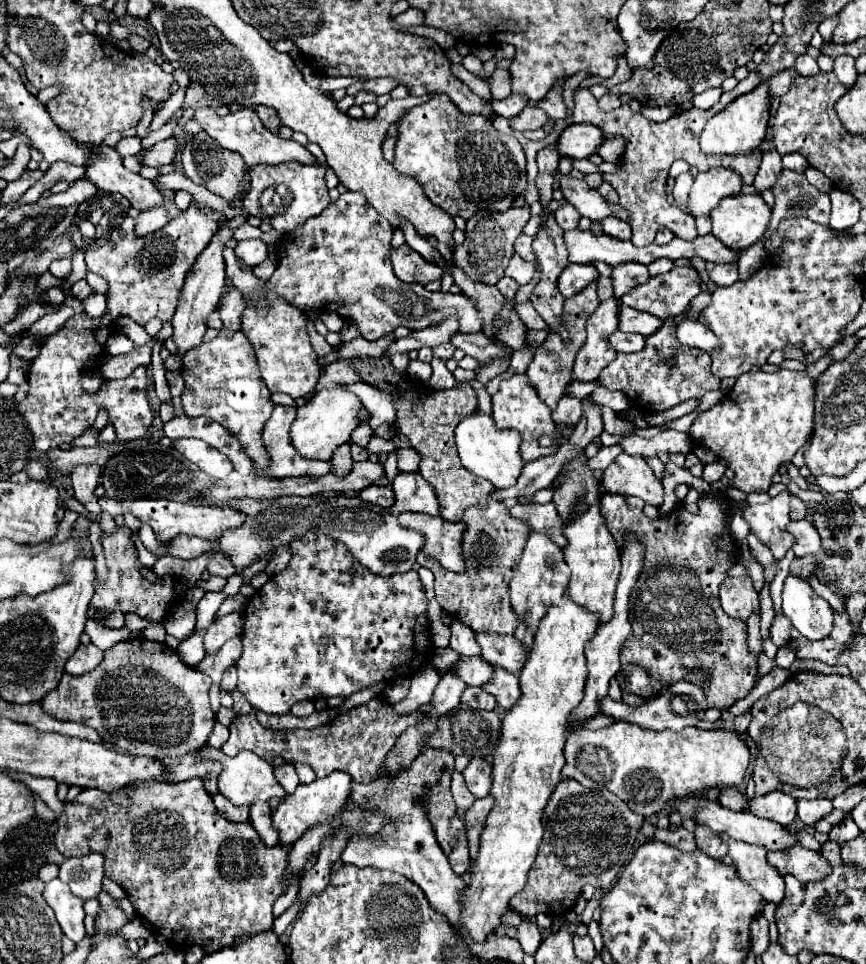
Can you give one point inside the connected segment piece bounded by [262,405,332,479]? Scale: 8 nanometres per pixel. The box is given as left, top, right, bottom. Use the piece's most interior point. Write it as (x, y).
(284, 462)

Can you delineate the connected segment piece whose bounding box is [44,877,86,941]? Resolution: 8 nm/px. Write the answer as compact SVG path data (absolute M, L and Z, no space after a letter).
M52 879L50 883L46 883L44 889L44 901L54 909L56 919L64 931L64 935L72 941L80 941L84 939L86 931L84 931L84 899L72 895L68 883L64 883L62 879Z

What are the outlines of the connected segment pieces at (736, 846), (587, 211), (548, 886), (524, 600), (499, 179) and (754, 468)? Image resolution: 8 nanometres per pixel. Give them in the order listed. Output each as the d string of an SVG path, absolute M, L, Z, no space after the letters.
M730 835L720 837L728 845L728 855L732 857L740 879L760 891L764 901L780 903L784 897L784 879L766 863L766 847L736 841L730 839Z
M556 173L556 179L562 185L560 189L564 197L580 211L582 217L588 217L592 221L602 221L606 217L618 217L622 221L630 221L630 215L626 215L622 205L608 203L596 189L590 189L582 179L570 179L560 173Z
M562 779L558 783L558 787L554 789L550 803L544 811L544 839L538 849L536 863L532 865L532 869L528 873L528 885L522 893L518 893L518 895L514 895L514 899L510 899L510 909L518 911L526 919L532 919L536 913L560 915L560 913L564 913L564 909L566 911L572 909L576 897L582 893L582 887L586 883L590 883L598 889L610 889L630 859L642 819L644 819L642 815L636 815L634 811L630 811L610 791L592 791L592 789L582 787L578 781Z
M530 533L526 539L524 553L516 565L516 573L510 581L510 603L514 611L524 619L524 623L536 627L536 623L546 615L548 607L558 603L558 599L566 591L568 577L570 577L570 569L564 561L562 549L546 535Z
M434 95L424 105L416 105L396 121L396 153L394 169L402 175L414 177L428 199L432 199L448 215L460 215L468 219L474 211L506 211L512 201L526 189L526 157L516 137L500 133L480 115L462 115L446 95Z
M780 369L776 373L756 371L756 373L740 375L736 379L736 385L728 393L728 397L724 397L716 407L700 413L694 419L694 423L690 425L688 437L692 441L702 443L712 453L716 453L728 465L728 469L734 471L732 485L736 489L740 489L744 493L754 493L754 491L762 493L762 491L768 491L768 487L772 485L770 479L778 471L778 467L784 461L792 459L794 453L810 437L810 433L814 429L812 417L814 417L814 383L804 371L792 371L792 375L784 369Z

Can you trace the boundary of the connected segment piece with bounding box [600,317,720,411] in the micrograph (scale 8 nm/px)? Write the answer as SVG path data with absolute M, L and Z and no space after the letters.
M674 317L662 323L662 327L646 337L646 347L638 353L618 353L618 357L602 371L602 387L624 393L632 407L644 407L648 411L666 411L688 399L700 399L706 391L720 389L720 379L710 371L710 355L692 347L682 347L676 337Z

